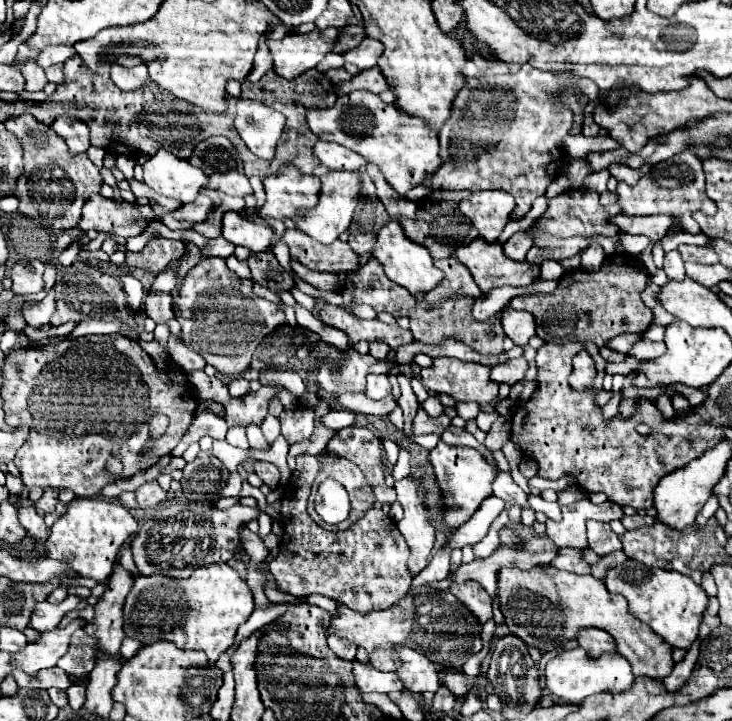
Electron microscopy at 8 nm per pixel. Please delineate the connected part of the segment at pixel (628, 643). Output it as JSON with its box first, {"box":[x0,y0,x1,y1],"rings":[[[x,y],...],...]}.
{"box":[499,568,673,680],"rings":[[[505,568],[499,572],[499,594],[501,612],[509,632],[521,638],[527,646],[535,646],[543,652],[559,650],[563,642],[573,640],[579,628],[601,628],[615,638],[617,652],[627,658],[635,676],[647,676],[663,680],[673,670],[671,658],[673,646],[665,644],[649,626],[635,620],[627,610],[627,600],[619,594],[609,594],[603,580],[591,574],[577,576],[573,572],[547,568],[531,568],[529,572]]]}

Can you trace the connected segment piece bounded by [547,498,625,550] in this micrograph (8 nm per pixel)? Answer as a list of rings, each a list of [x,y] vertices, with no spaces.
[[[589,498],[563,506],[561,514],[563,514],[561,522],[547,520],[547,536],[559,548],[575,548],[575,550],[585,550],[589,546],[585,530],[587,520],[611,522],[611,520],[621,520],[625,516],[623,508],[613,502],[593,504]]]

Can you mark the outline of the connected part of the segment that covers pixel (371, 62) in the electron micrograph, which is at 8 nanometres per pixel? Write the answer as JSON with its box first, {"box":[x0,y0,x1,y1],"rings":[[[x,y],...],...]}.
{"box":[343,38,383,70],"rings":[[[363,38],[357,48],[343,54],[343,60],[359,66],[361,70],[369,70],[369,68],[377,66],[377,58],[381,56],[381,52],[383,52],[383,44],[379,40]]]}

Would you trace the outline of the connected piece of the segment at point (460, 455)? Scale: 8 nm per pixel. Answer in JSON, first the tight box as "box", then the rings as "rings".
{"box":[429,442,497,528],"rings":[[[439,442],[437,448],[431,450],[429,460],[435,468],[437,482],[443,490],[443,498],[447,504],[443,524],[449,528],[457,528],[465,524],[477,512],[481,502],[493,494],[491,484],[497,478],[497,468],[491,462],[487,462],[487,458],[479,450],[467,446],[449,446],[445,442]]]}

